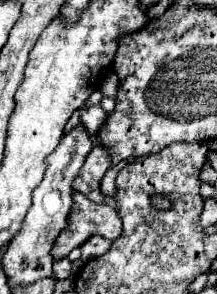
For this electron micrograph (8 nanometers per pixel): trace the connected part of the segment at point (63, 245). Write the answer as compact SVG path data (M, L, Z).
M75 193L69 227L61 233L61 239L57 239L53 255L57 255L57 259L67 257L71 249L85 243L85 239L89 239L91 235L103 235L111 241L117 239L121 235L121 219L113 207L95 203L89 197Z

